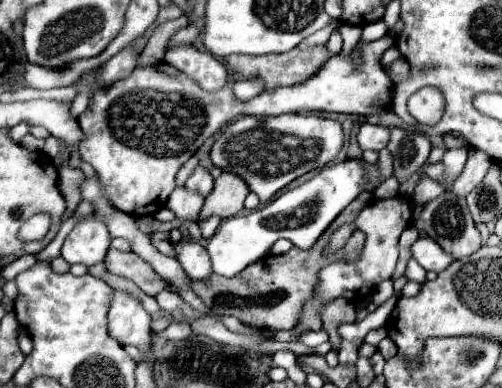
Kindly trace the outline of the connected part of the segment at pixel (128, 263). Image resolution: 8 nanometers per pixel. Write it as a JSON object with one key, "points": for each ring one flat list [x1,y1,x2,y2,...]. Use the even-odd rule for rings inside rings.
{"points":[[109,249,107,257,105,257,105,265,107,265,109,273,131,279,147,295,167,289,167,285,163,285,163,281,157,277,157,273,139,255,131,253,131,251]]}

